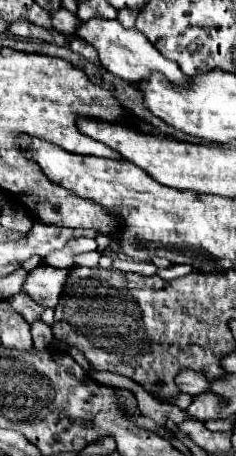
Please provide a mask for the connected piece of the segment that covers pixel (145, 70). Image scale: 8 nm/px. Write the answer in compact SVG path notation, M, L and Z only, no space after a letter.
M92 18L90 22L80 22L78 24L78 30L76 30L76 36L86 40L88 44L92 44L98 52L98 58L100 58L100 64L112 72L114 76L134 84L138 80L142 80L144 76L148 76L150 72L158 70L162 72L170 82L174 84L186 84L188 76L182 74L180 66L168 58L164 58L156 48L154 44L150 44L150 40L136 28L124 28L118 20L106 20L106 18Z

